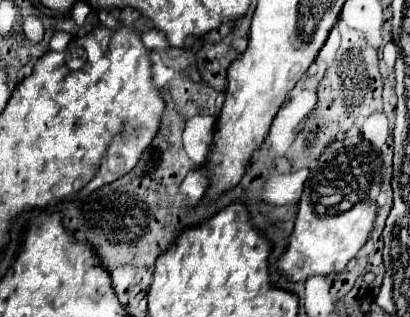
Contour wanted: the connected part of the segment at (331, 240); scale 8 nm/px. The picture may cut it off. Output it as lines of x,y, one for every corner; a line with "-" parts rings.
348,133
348,137
340,141
332,141
328,149
324,149
318,165
310,171
306,181
302,199
298,203
298,215
294,223
294,231
290,233
288,247
284,255
278,259
278,269
294,283
306,281
314,275
332,275
346,269
348,261
356,257
360,247
364,247
372,223
376,217
376,197
380,193
380,177
382,177
382,161
376,151
362,139
358,133

